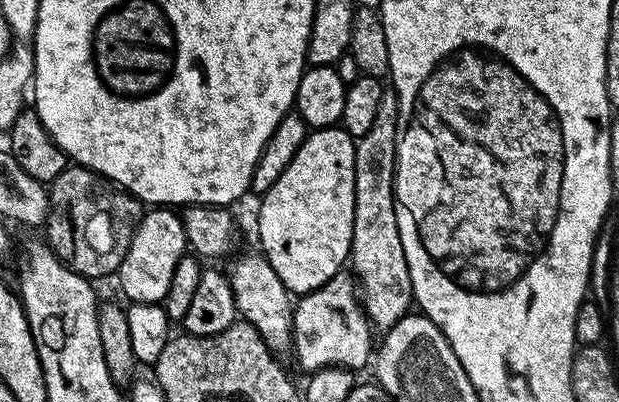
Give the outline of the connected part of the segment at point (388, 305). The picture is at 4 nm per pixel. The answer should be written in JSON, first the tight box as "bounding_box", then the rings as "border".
{"bounding_box":[349,89,413,329],"border":[[[385,89],[373,126],[355,145],[355,216],[349,267],[357,280],[363,311],[375,329],[390,329],[413,307],[409,265],[405,261],[405,249],[401,249],[395,212],[395,158],[400,122],[397,97],[394,91]]]}

